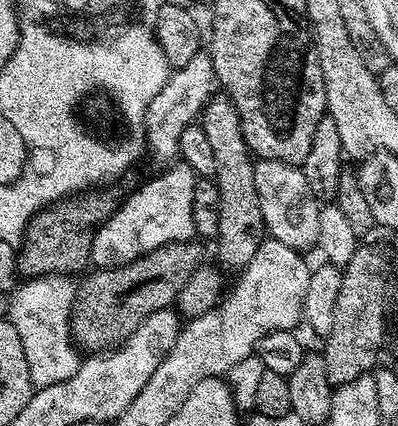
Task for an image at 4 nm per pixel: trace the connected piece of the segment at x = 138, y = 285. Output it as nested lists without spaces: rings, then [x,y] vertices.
[[[196,241],[167,243],[158,249],[147,251],[134,261],[123,263],[120,267],[89,270],[83,276],[85,279],[79,280],[76,299],[72,302],[72,341],[77,348],[84,353],[112,351],[123,345],[132,336],[134,329],[138,329],[138,325],[142,325],[142,321],[150,317],[150,313],[171,308],[182,293],[182,289],[186,289],[186,281],[190,281],[190,277],[194,277],[194,273],[202,265],[203,259],[200,258],[203,257],[204,251],[199,245],[201,246]]]

